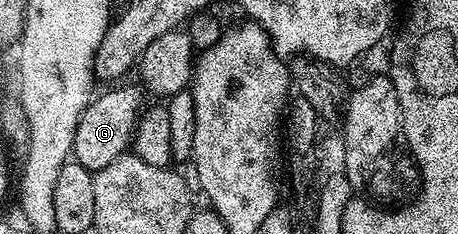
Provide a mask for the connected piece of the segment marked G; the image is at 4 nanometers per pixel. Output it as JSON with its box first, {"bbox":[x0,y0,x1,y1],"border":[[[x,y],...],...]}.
{"bbox":[73,87,144,172],"border":[[[118,87],[115,91],[104,92],[103,95],[102,92],[95,94],[76,125],[73,162],[96,172],[104,169],[104,165],[112,165],[112,161],[131,150],[134,130],[138,127],[138,120],[144,110],[143,92],[135,87]]]}

